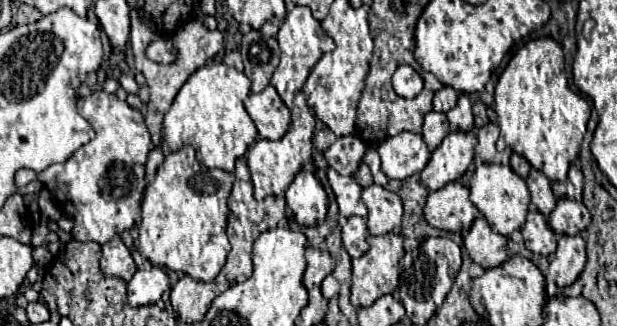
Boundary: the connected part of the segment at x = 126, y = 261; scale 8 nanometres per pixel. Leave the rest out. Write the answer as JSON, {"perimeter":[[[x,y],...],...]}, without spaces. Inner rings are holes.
{"perimeter":[[[119,235],[107,241],[105,245],[101,245],[101,271],[105,275],[113,275],[113,277],[121,277],[129,281],[135,269],[137,267],[133,263],[133,257]]]}

